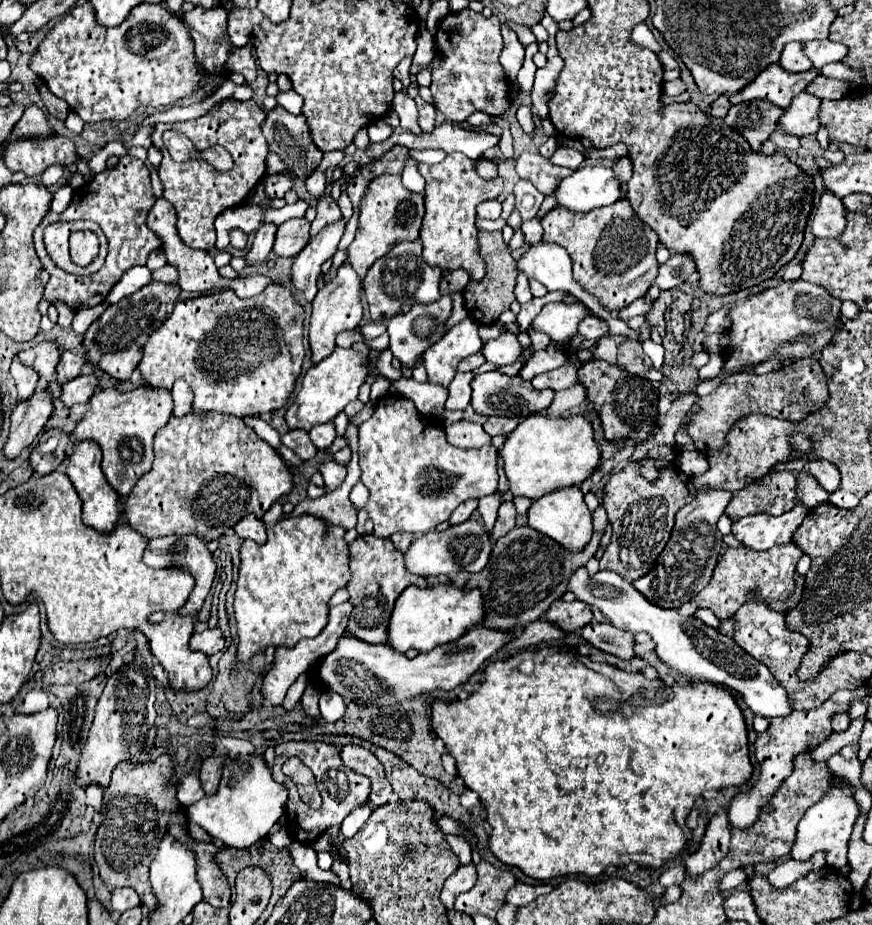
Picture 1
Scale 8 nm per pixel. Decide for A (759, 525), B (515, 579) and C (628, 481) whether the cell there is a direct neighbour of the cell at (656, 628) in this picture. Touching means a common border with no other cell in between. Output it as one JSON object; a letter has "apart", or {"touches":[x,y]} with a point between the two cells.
{"A":"apart","B":{"touches":[571,575]},"C":{"touches":[617,574]}}

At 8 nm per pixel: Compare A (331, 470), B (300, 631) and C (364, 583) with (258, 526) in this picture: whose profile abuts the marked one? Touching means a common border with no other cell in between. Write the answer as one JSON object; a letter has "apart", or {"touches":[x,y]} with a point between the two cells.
{"A":"apart","B":{"touches":[256,542]},"C":"apart"}

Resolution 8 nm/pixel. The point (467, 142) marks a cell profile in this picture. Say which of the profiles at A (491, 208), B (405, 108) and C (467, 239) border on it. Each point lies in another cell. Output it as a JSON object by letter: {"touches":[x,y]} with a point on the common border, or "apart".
{"A":"apart","B":{"touches":[413,132]},"C":{"touches":[463,154]}}

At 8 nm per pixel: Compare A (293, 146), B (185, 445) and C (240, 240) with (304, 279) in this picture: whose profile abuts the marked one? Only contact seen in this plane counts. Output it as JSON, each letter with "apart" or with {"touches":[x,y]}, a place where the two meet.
{"A":"apart","B":"apart","C":"apart"}

